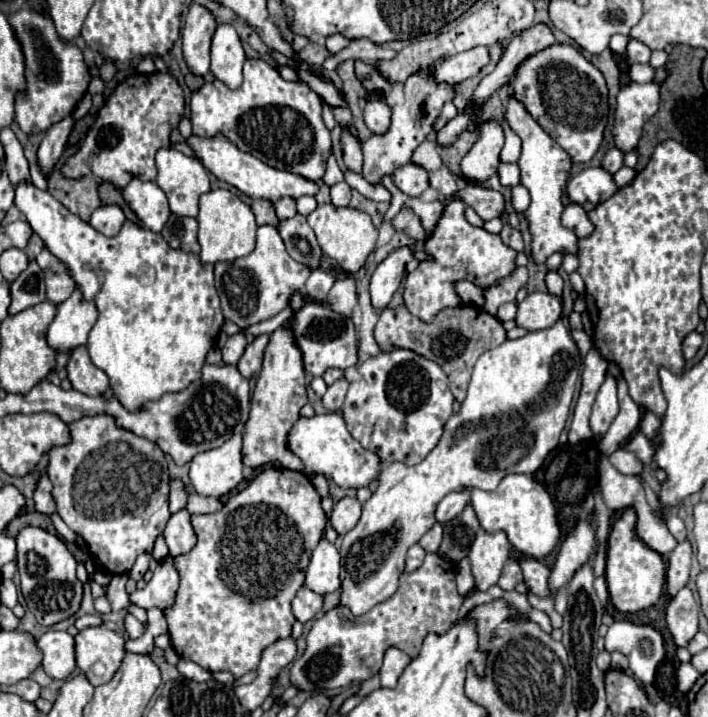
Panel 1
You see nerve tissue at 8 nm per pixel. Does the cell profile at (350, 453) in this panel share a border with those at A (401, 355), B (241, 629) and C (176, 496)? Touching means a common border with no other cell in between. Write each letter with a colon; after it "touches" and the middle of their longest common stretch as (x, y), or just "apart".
A: touches (358, 441)
B: touches (306, 474)
C: apart

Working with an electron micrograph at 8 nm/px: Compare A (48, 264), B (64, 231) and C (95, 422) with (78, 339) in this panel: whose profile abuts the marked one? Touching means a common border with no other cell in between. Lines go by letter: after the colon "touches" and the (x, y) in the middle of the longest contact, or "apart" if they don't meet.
A: touches (67, 297)
B: touches (96, 309)
C: apart

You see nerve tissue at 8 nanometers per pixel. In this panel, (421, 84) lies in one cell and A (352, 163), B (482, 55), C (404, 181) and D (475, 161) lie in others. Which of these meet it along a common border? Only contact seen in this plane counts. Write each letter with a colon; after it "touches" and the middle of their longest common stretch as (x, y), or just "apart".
A: touches (362, 157)
B: touches (438, 82)
C: touches (399, 167)
D: apart

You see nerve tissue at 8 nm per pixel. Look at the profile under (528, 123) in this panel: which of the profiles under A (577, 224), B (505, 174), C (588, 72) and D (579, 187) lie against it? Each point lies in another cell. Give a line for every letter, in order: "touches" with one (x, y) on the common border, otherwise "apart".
A: touches (567, 227)
B: touches (519, 172)
C: touches (542, 127)
D: touches (565, 184)

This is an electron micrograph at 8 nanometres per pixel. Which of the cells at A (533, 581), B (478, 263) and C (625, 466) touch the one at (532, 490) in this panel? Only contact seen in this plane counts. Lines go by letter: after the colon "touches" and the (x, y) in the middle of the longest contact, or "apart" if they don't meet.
A: touches (534, 557)
B: apart
C: apart

